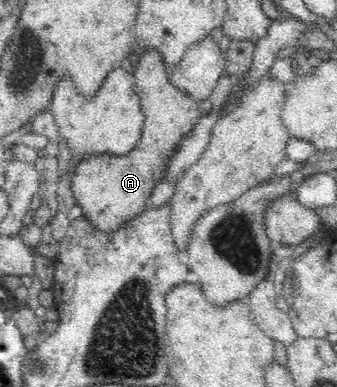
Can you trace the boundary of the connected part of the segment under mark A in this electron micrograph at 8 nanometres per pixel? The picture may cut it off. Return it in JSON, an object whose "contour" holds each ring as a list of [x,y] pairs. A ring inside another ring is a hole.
{"contour":[[[152,50],[142,56],[136,68],[135,90],[140,96],[145,121],[139,144],[124,156],[90,154],[74,166],[76,172],[70,180],[71,189],[90,227],[106,233],[116,232],[126,220],[145,212],[153,186],[165,178],[164,172],[168,168],[165,163],[170,152],[174,152],[174,148],[194,129],[203,115],[200,102],[170,83],[168,71],[161,54]]]}

